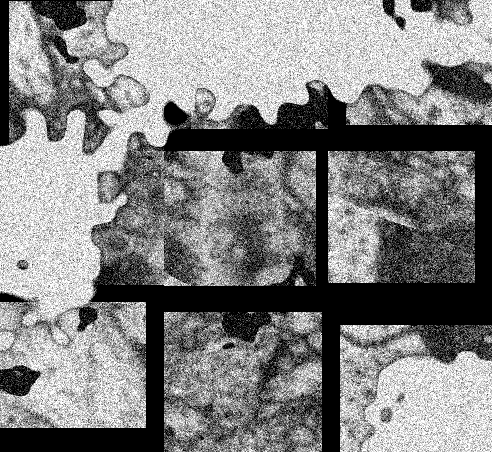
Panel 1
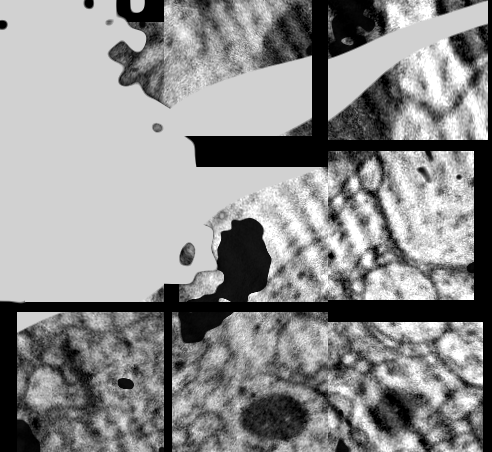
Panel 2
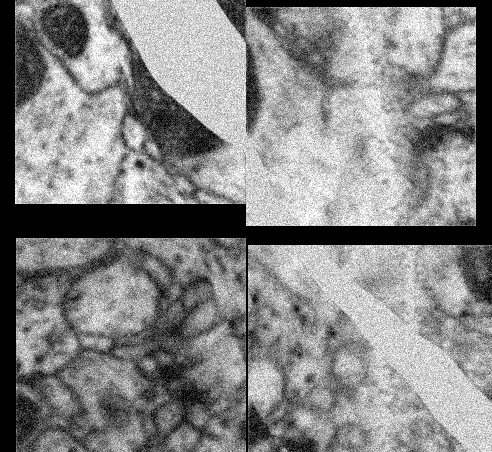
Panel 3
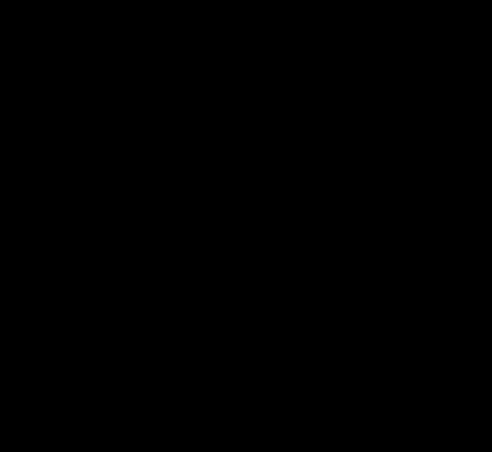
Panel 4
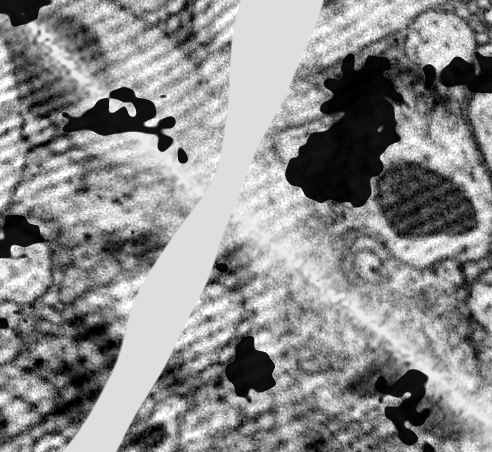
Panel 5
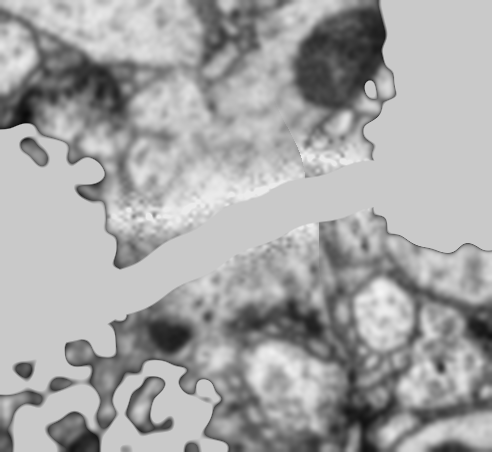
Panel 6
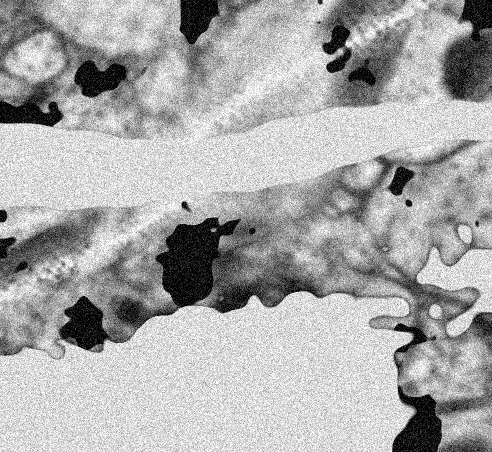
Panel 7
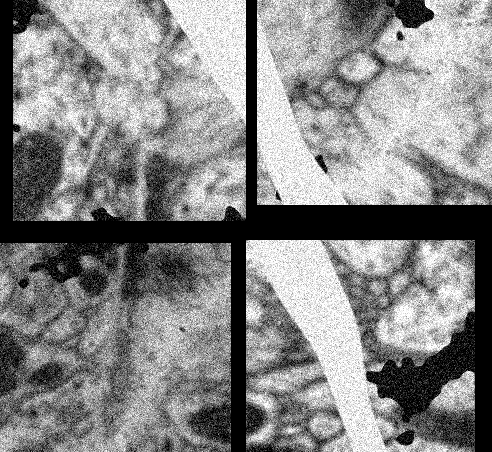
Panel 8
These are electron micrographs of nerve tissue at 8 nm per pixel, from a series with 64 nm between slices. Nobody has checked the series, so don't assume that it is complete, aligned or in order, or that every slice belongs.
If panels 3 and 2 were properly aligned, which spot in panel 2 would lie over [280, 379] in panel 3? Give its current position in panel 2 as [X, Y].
[278, 340]

